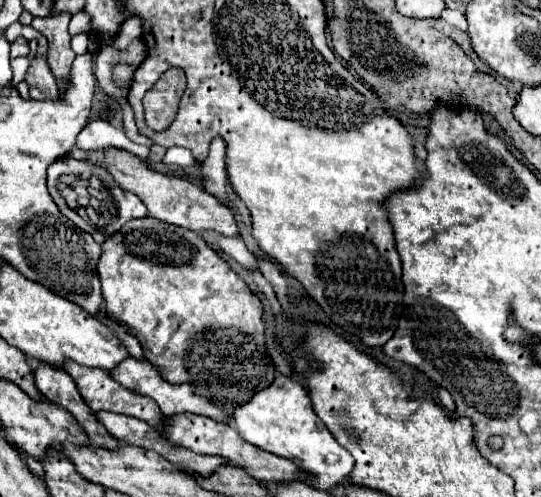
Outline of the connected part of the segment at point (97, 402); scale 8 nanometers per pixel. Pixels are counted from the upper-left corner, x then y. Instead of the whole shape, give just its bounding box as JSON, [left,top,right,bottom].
[64,362,164,428]

